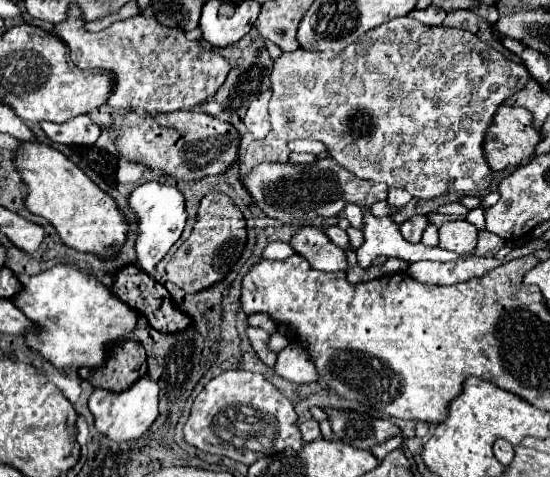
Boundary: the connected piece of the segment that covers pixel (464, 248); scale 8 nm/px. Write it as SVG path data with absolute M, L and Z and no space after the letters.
M465 219L447 221L439 227L439 247L455 253L473 251L477 245L477 227Z

